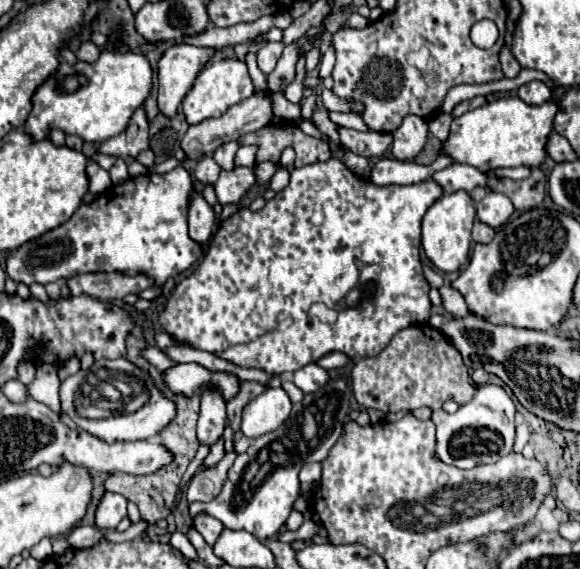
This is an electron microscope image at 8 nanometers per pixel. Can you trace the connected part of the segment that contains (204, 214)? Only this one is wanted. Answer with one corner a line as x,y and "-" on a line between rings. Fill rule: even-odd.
194,194
192,202
190,202
190,212
188,212
188,234
190,238
204,246
214,230
214,210
206,204
206,200
200,194

